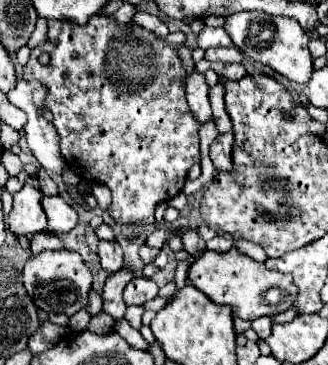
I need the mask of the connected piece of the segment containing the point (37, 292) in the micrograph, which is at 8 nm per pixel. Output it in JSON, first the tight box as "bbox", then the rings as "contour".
{"bbox":[23,250,91,316],"contour":[[[45,250],[39,256],[31,256],[23,268],[23,286],[37,308],[47,312],[63,312],[73,316],[87,306],[87,294],[91,290],[91,272],[83,258],[73,250]]]}

